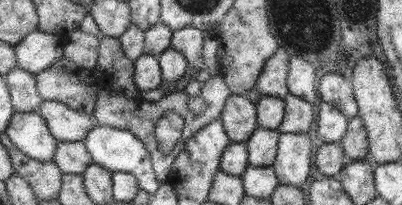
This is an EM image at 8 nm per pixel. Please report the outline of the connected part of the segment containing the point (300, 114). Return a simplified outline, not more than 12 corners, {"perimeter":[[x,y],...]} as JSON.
{"perimeter":[[290,94],[279,133],[306,133],[314,117],[311,103]]}

